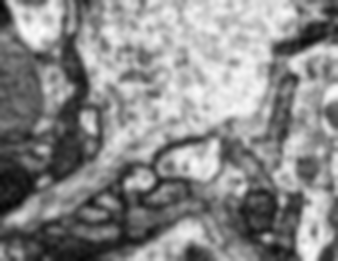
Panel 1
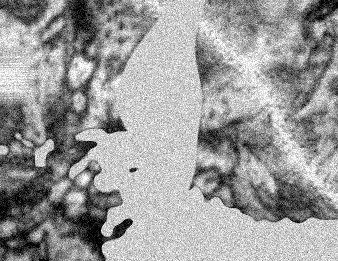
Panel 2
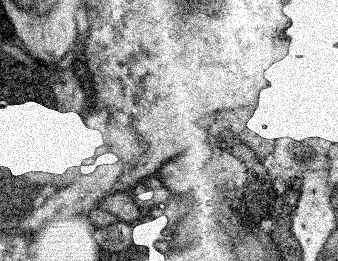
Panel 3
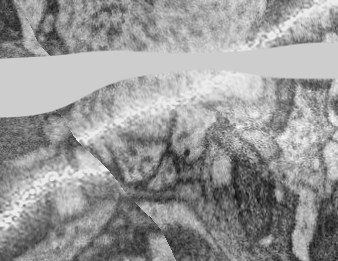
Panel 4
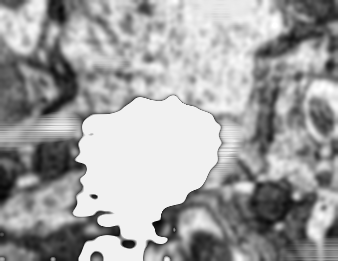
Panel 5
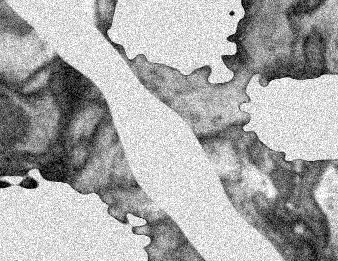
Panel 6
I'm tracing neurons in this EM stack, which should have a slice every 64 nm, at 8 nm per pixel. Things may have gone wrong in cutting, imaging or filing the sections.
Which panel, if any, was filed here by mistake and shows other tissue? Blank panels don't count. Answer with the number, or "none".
none

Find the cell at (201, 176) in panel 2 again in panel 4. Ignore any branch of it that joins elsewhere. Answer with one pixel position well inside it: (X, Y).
(136, 166)

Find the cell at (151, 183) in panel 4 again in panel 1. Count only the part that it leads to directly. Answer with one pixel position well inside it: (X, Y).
(165, 194)

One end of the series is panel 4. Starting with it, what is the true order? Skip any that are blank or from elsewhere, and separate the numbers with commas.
4, 5, 1, 3, 6, 2

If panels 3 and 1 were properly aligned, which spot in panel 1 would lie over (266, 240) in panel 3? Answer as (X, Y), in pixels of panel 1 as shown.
(266, 254)

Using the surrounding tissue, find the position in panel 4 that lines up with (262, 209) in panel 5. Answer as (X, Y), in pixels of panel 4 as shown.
(248, 218)

